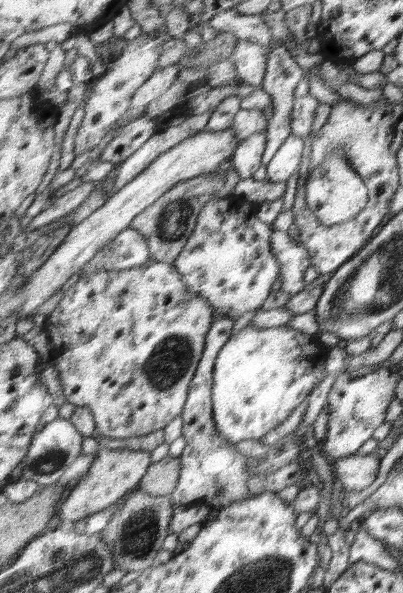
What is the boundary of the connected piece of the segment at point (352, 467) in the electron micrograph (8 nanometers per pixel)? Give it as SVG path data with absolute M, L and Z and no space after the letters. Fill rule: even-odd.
M376 453L341 458L335 463L338 483L348 494L368 489L380 475L380 463Z

